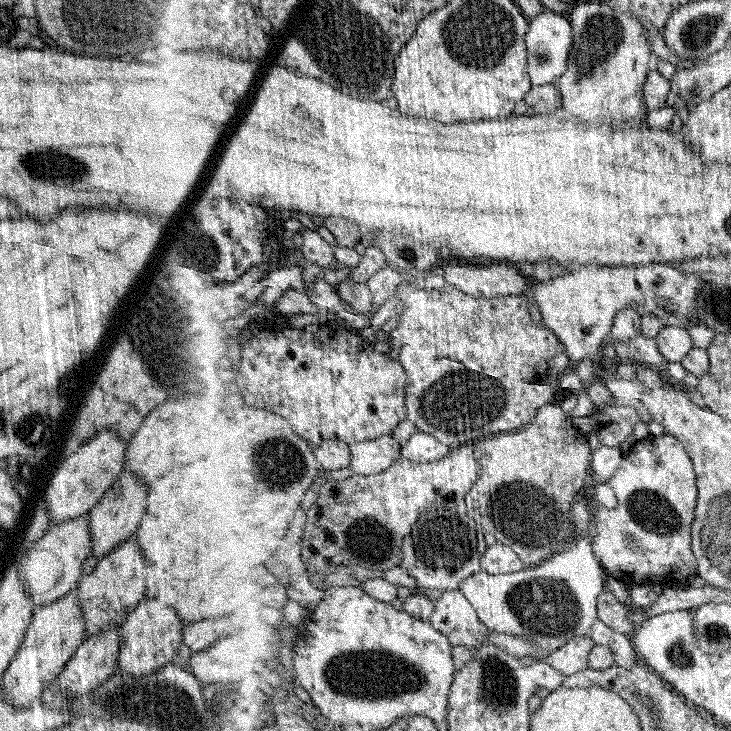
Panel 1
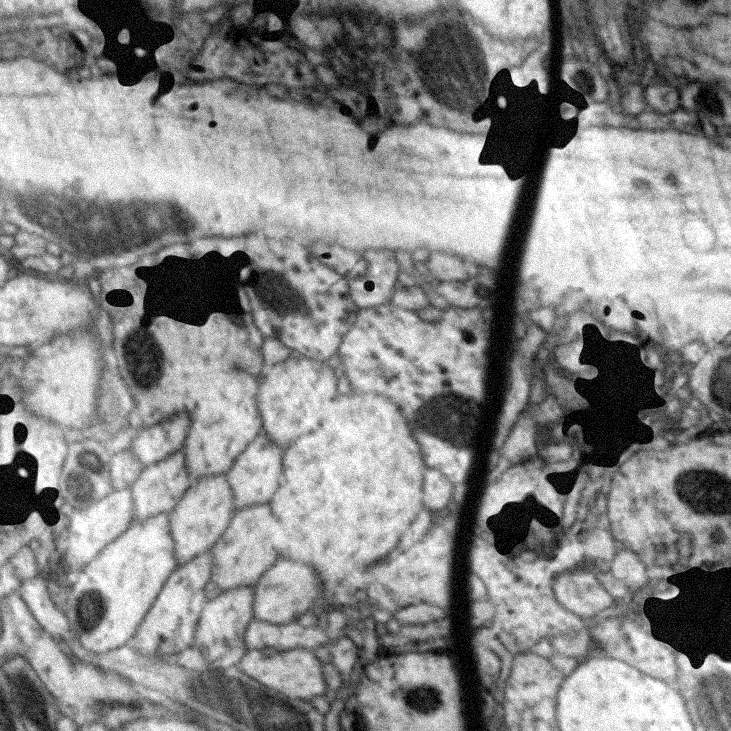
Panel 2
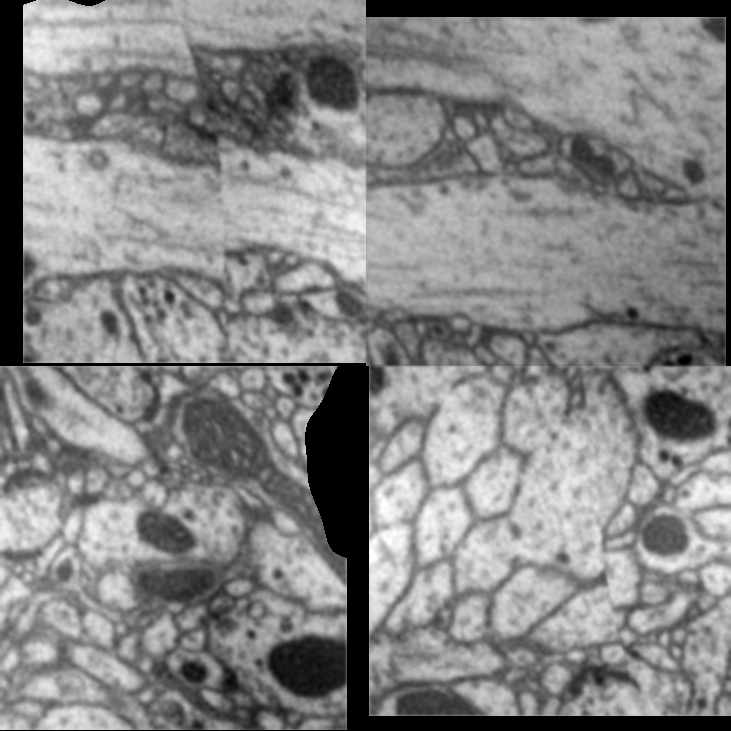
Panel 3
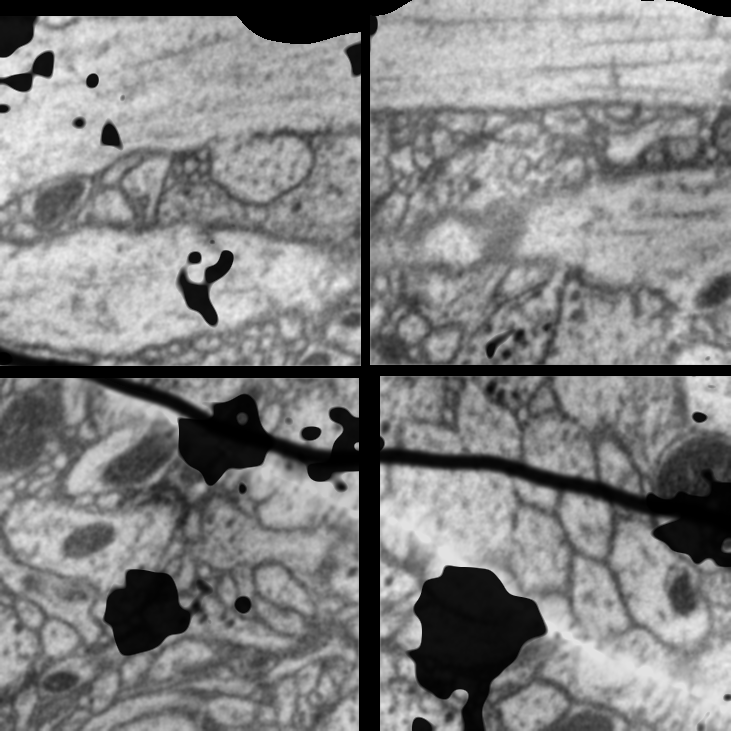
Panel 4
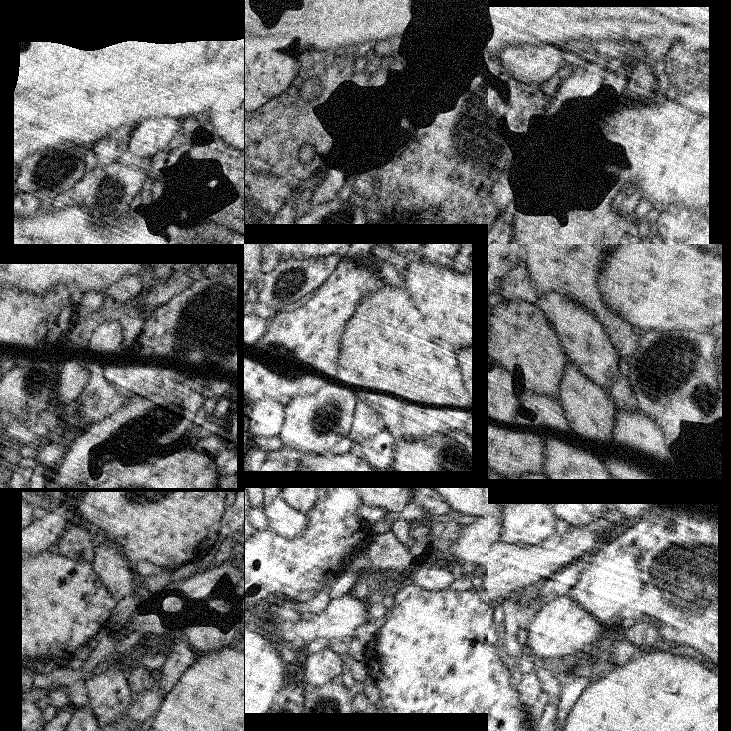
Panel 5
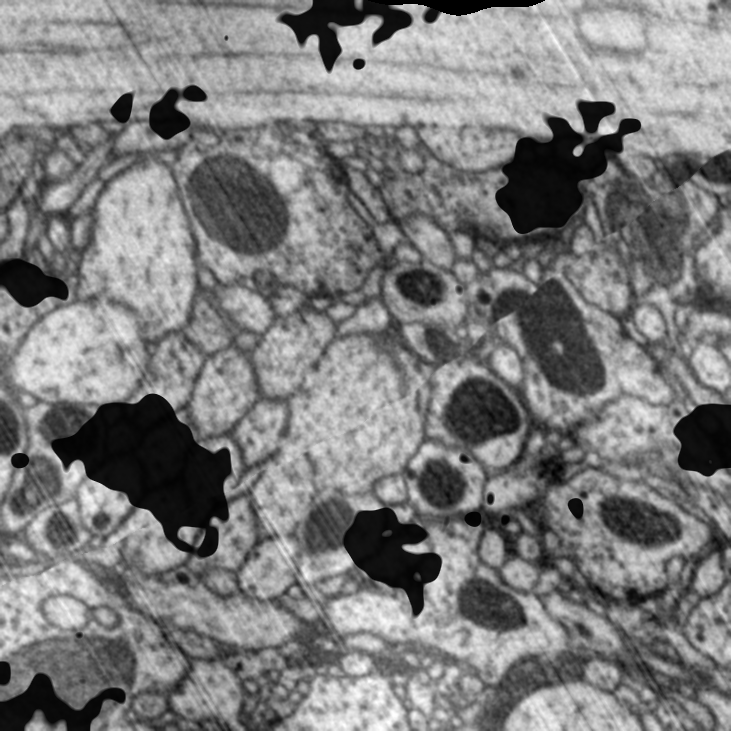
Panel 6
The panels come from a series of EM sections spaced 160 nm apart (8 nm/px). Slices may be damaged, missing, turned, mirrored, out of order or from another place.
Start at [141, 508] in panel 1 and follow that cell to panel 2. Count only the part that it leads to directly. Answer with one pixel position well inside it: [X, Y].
[255, 478]

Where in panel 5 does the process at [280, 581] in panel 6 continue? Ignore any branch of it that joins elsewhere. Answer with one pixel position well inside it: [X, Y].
[523, 521]

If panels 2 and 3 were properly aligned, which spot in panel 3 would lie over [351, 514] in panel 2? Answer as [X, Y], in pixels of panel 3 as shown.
[565, 545]

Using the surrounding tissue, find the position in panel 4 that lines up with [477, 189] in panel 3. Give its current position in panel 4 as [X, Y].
[175, 222]

